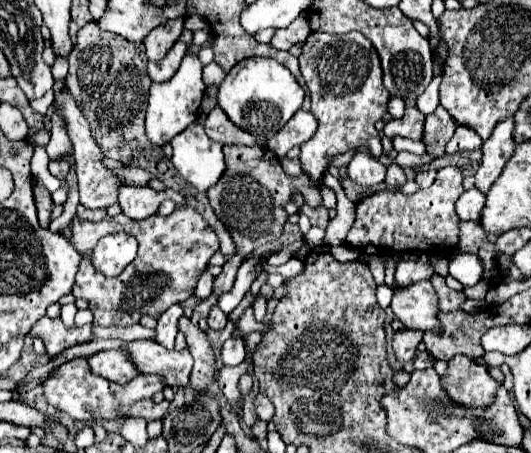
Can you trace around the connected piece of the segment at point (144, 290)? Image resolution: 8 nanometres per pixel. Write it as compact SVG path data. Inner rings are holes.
M178 206L168 216L150 216L144 220L130 220L124 214L114 218L106 216L100 222L82 222L74 218L72 240L74 248L82 252L82 264L76 274L72 294L76 298L86 298L90 302L90 312L94 314L94 324L100 326L130 326L138 324L142 314L158 318L168 306L182 302L192 296L198 278L206 270L210 256L218 250L216 232L204 222L204 218L190 206ZM112 232L126 232L138 240L138 256L120 276L106 278L98 274L90 264L90 248L98 240Z

